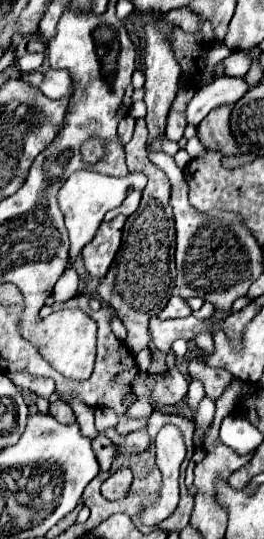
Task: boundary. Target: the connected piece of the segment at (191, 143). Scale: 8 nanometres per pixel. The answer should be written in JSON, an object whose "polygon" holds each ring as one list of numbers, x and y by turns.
{"polygon":[[193,137,193,139,189,139,187,141,187,147,185,147,185,151,189,153,189,157,201,157,201,155,205,155,205,145,197,139,197,137]]}

